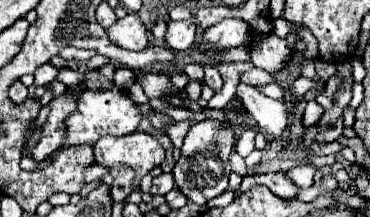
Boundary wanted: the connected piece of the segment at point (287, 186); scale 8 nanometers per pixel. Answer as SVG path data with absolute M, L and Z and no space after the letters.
M268 173L268 175L254 175L254 177L244 177L242 185L238 187L238 191L243 193L248 187L254 185L264 185L268 187L274 195L278 195L280 199L296 199L298 197L298 185L288 177L288 175L276 175L276 173Z

